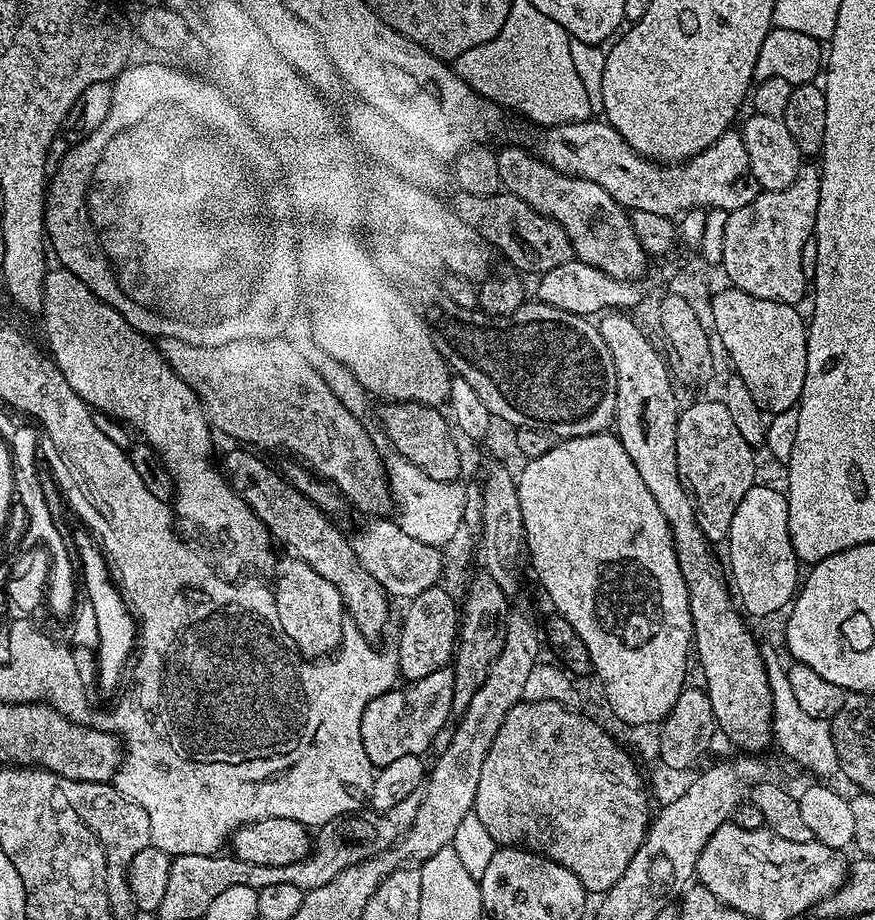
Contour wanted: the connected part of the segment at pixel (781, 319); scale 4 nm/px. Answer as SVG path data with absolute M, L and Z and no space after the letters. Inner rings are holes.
M729 286L713 297L714 336L722 347L728 351L732 359L735 375L750 386L750 394L754 394L754 402L765 414L785 412L796 408L800 403L802 386L806 382L806 350L808 349L808 329L805 317L800 317L799 307L782 302L770 302L762 298L754 298L742 290Z

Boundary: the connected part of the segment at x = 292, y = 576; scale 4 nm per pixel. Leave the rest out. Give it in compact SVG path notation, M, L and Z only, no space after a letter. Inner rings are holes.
M295 558L287 559L277 566L276 584L274 583L282 630L290 634L294 646L306 658L320 658L337 651L346 627L342 594L338 594L336 587L326 578L322 578L318 570L306 566L306 562Z

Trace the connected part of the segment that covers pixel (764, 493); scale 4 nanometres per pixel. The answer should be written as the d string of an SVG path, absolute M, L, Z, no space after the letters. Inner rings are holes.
M763 482L753 484L750 490L746 490L742 502L738 502L738 510L734 510L726 547L727 567L739 607L749 617L783 613L791 605L802 580L802 565L790 542L787 495Z

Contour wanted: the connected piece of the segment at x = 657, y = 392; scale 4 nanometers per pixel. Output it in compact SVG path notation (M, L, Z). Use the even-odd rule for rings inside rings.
M608 310L598 320L602 342L606 342L610 358L614 358L614 435L622 442L626 454L630 454L630 462L634 462L638 474L642 474L642 482L646 482L650 494L654 494L654 502L658 502L662 518L666 518L670 526L678 566L688 587L694 656L700 659L700 668L704 671L702 684L710 698L717 729L740 747L737 749L760 754L767 744L773 743L770 682L760 653L761 645L756 644L751 630L744 625L745 617L734 603L725 569L722 564L720 569L712 553L713 545L698 526L696 505L678 474L676 423L680 408L672 389L674 376L669 361L660 357L647 334L628 316L631 315L620 310Z

